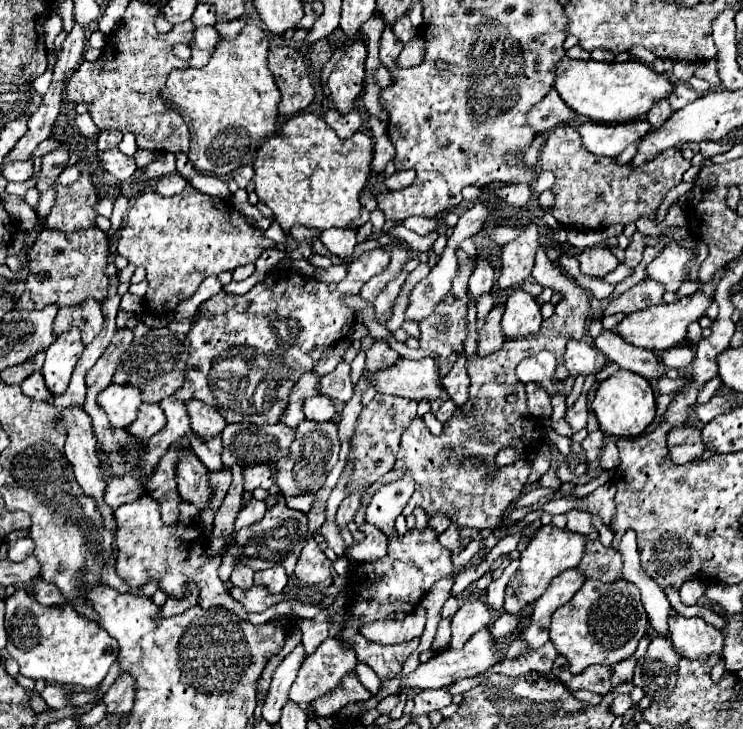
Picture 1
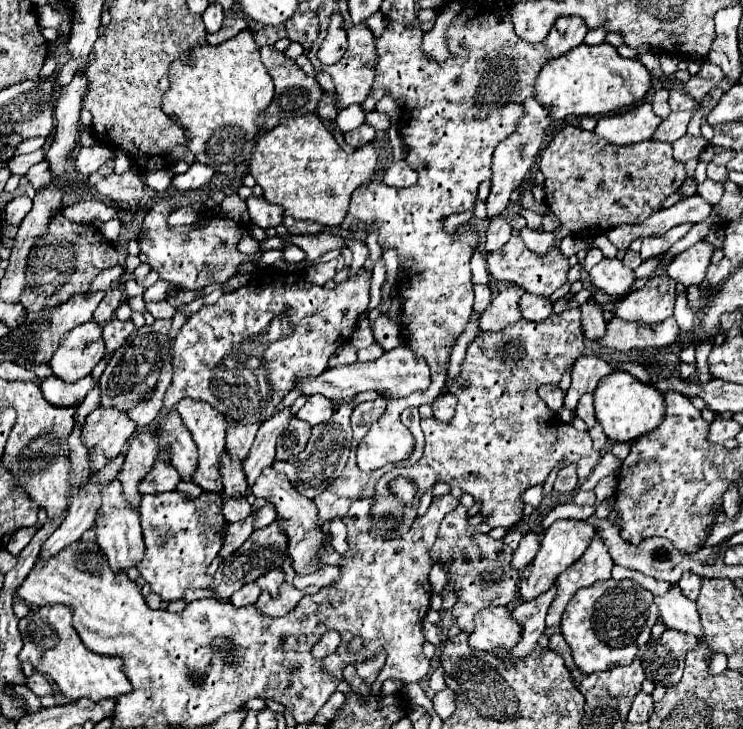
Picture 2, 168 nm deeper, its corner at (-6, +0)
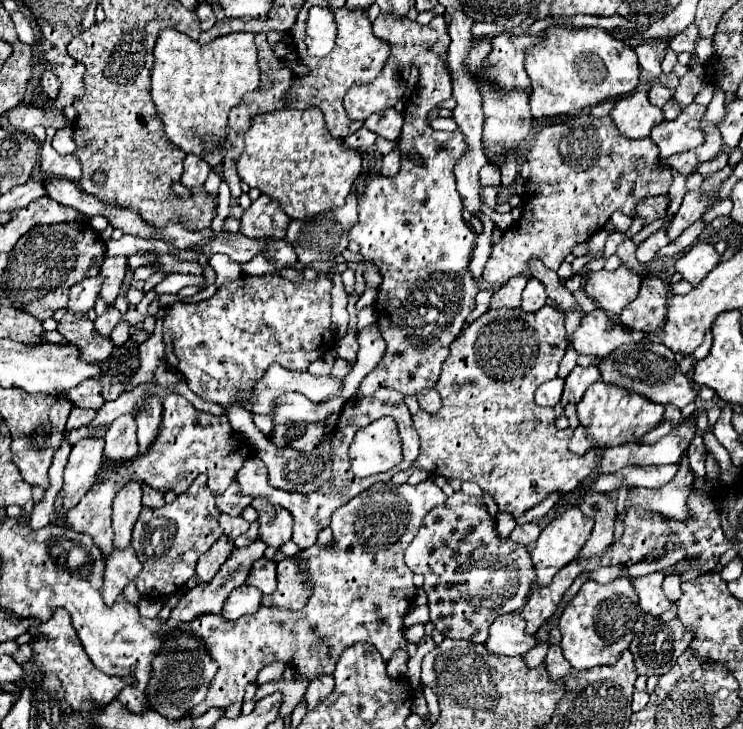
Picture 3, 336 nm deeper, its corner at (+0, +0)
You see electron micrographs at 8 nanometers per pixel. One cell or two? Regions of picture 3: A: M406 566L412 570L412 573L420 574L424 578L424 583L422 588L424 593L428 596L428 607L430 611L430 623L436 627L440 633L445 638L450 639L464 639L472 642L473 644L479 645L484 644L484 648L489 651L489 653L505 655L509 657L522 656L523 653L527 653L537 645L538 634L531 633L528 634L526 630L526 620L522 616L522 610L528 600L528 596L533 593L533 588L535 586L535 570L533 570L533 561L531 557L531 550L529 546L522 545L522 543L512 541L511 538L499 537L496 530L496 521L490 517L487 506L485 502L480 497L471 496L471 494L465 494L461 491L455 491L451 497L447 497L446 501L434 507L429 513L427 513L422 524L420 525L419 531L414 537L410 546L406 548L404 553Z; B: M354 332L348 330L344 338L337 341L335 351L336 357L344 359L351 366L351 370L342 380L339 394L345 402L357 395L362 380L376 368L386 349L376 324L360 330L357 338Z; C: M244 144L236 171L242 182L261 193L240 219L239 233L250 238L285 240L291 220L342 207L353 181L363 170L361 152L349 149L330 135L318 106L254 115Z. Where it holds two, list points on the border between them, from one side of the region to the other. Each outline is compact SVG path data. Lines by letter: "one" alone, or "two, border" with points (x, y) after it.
A: two, border (521, 612), (514, 611), (500, 614), (491, 623), (488, 636), (482, 643)
B: two, border (357, 338), (358, 349), (353, 366)
C: two, border (261, 194), (263, 193), (273, 198), (290, 220)

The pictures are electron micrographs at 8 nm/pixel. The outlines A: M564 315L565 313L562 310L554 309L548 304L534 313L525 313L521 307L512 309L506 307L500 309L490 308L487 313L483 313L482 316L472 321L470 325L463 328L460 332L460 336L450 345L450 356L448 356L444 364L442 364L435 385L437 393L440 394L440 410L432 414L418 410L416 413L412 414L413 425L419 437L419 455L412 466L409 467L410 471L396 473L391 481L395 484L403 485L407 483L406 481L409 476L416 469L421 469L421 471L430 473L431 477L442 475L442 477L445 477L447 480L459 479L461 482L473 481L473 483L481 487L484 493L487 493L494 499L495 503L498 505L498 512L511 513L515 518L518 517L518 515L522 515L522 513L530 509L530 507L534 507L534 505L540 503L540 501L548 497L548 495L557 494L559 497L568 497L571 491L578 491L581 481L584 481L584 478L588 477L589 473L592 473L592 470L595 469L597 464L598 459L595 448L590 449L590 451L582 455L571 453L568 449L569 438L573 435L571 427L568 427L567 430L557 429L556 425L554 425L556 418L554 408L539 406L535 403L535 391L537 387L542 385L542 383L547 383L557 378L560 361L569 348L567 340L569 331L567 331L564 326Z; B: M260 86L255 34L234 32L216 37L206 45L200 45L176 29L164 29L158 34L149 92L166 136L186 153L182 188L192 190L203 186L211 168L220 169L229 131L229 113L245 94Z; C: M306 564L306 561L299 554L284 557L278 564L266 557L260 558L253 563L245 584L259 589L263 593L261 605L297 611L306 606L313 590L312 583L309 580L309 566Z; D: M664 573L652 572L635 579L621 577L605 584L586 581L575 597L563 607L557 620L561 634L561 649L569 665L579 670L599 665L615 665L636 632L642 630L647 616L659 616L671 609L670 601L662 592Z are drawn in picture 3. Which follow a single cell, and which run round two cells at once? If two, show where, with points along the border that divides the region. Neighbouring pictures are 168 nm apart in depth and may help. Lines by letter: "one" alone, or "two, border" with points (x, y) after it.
A: one
B: two, border (186, 154), (190, 153), (202, 157), (210, 168)
C: two, border (277, 564), (275, 590), (268, 594), (263, 594)
D: two, border (630, 579), (639, 607), (647, 615)

